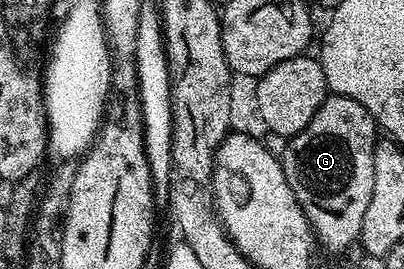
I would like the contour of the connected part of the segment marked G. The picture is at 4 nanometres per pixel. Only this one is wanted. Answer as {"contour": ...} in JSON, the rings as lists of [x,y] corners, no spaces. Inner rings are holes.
{"contour":[[[329,93],[318,108],[314,120],[302,128],[302,132],[292,135],[283,143],[284,155],[279,155],[280,167],[284,169],[284,184],[290,188],[293,198],[298,200],[300,211],[308,217],[317,243],[328,250],[344,250],[360,236],[362,216],[370,205],[370,192],[374,192],[374,148],[378,137],[376,122],[358,104],[341,94]]]}

